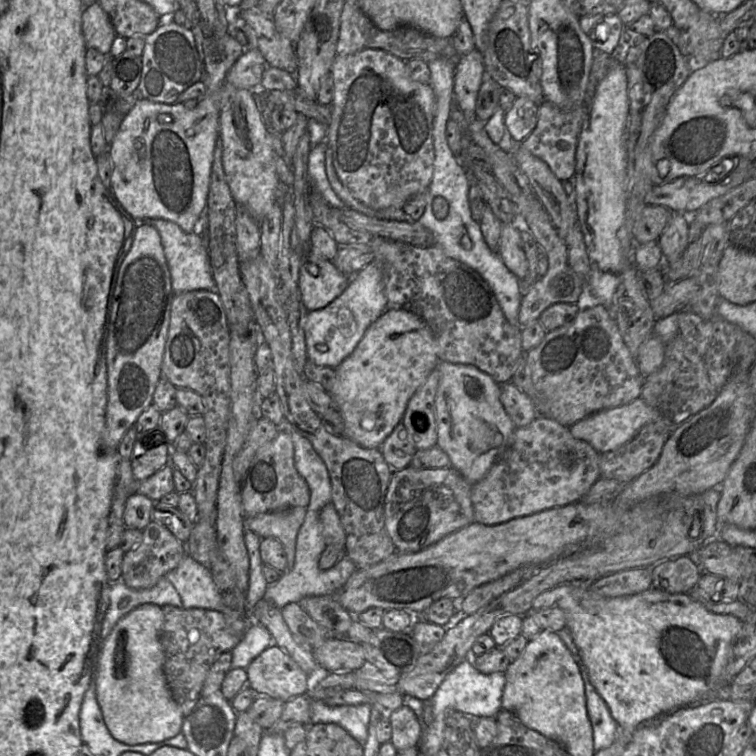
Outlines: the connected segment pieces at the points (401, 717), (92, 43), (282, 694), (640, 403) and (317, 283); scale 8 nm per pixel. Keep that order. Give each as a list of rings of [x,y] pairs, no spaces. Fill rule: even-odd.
[[[402,705],[390,716],[392,726],[391,742],[397,751],[419,746],[422,738],[421,725],[414,711]]]
[[[95,2],[82,14],[82,33],[86,46],[108,56],[117,34],[108,14]]]
[[[275,644],[260,653],[245,670],[247,685],[257,693],[257,696],[270,696],[283,702],[307,693],[313,682],[313,677],[307,675],[283,649]]]
[[[640,397],[623,406],[596,412],[569,427],[573,437],[588,442],[598,453],[615,450],[629,442],[646,424],[661,416]]]
[[[309,246],[300,268],[298,288],[301,301],[308,311],[326,307],[350,283],[350,276],[341,273],[332,261],[317,255]]]

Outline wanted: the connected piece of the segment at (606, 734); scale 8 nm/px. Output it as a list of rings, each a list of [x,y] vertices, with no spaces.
[[[564,628],[556,633],[571,652],[582,675],[585,688],[587,714],[593,728],[594,751],[598,752],[609,747],[615,741],[619,733],[619,726],[611,716],[605,701],[590,683],[587,669],[582,662],[570,631],[567,628]]]

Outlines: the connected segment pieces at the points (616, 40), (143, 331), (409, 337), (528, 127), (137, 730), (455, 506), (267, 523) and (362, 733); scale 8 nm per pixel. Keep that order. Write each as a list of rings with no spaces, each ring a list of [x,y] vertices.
[[[617,14],[604,15],[588,33],[594,50],[606,54],[617,53],[621,46],[624,26]]]
[[[150,224],[139,225],[134,232],[132,246],[120,266],[111,305],[111,320],[106,344],[108,402],[103,432],[103,444],[109,450],[117,450],[126,432],[135,425],[142,412],[153,404],[153,394],[162,377],[161,366],[174,297],[175,293],[172,289],[170,270],[160,234]]]
[[[387,309],[366,331],[355,350],[335,370],[330,392],[333,405],[344,420],[343,437],[363,448],[379,449],[402,421],[410,398],[437,367],[437,344],[428,324],[416,314],[403,309]]]
[[[516,97],[513,106],[505,114],[505,128],[511,138],[516,143],[521,143],[532,133],[538,123],[538,106],[539,104],[527,97]]]
[[[142,604],[122,617],[108,637],[101,641],[96,673],[96,699],[103,721],[111,736],[126,745],[162,742],[181,733],[184,716],[174,700],[164,674],[164,650],[161,631],[164,616],[162,608],[155,604]]]
[[[453,468],[394,471],[385,496],[385,528],[396,551],[416,553],[474,522],[472,485]]]
[[[295,506],[246,518],[245,527],[261,538],[280,541],[286,554],[287,569],[290,570],[294,565],[297,534],[305,515],[305,507]]]
[[[312,700],[311,724],[337,724],[363,746],[368,737],[371,707],[370,704],[329,706],[322,700]]]

